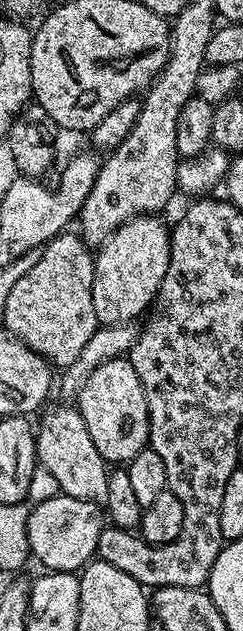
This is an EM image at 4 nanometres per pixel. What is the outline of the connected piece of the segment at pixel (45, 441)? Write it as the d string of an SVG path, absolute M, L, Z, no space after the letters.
M60 406L52 410L36 430L36 457L43 469L54 475L63 493L103 504L106 500L106 484L109 467L104 458L94 448L94 440L90 440L90 432L86 428L86 420L82 420L79 409Z

